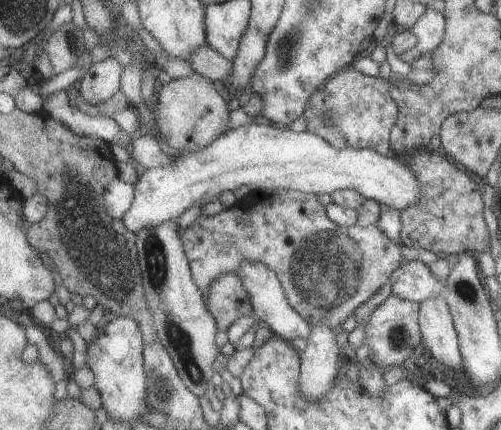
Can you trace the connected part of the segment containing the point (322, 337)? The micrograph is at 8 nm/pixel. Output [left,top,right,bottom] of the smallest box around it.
[299,324,339,402]

